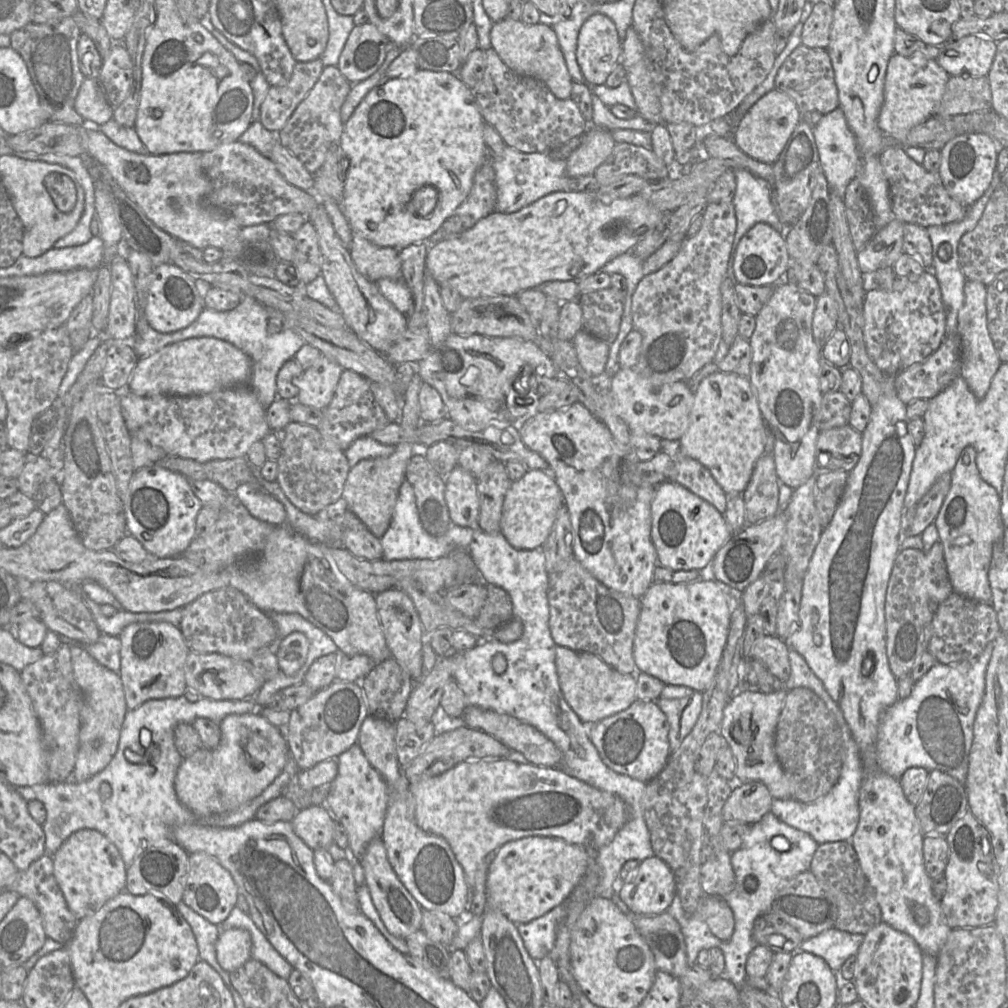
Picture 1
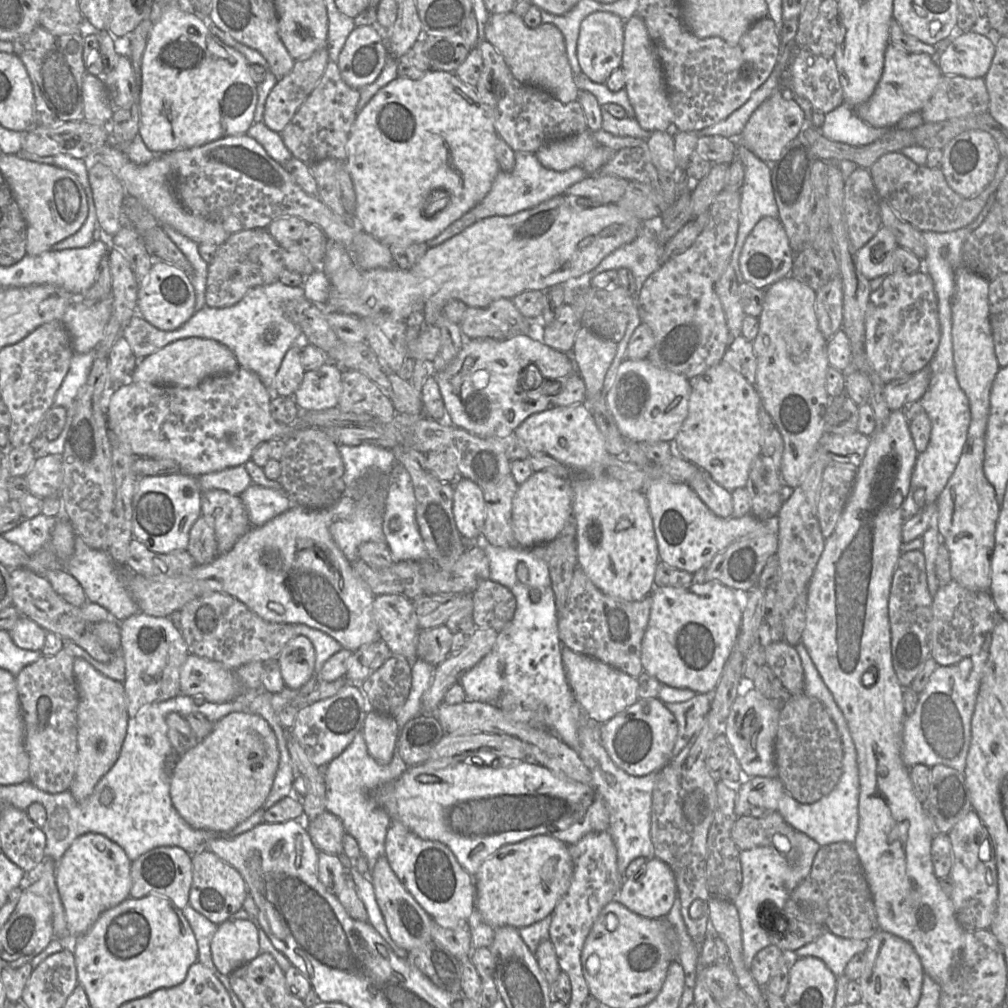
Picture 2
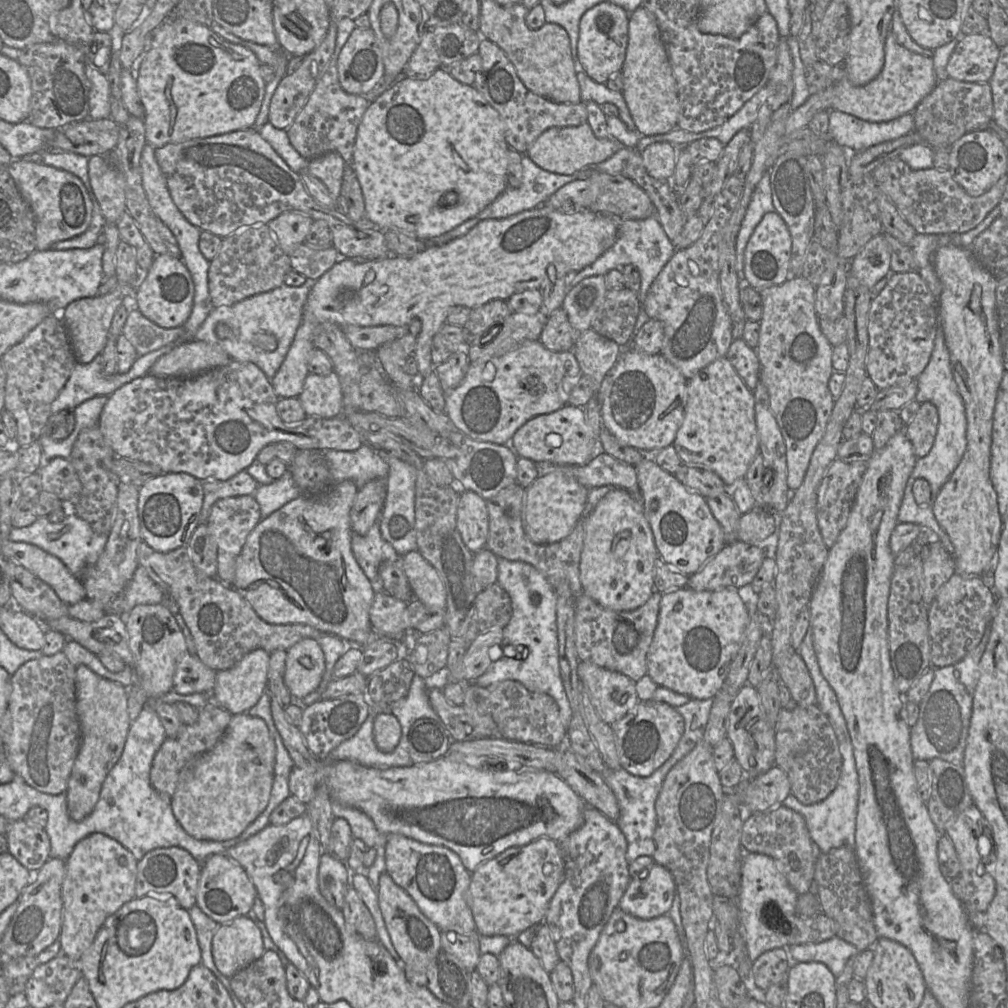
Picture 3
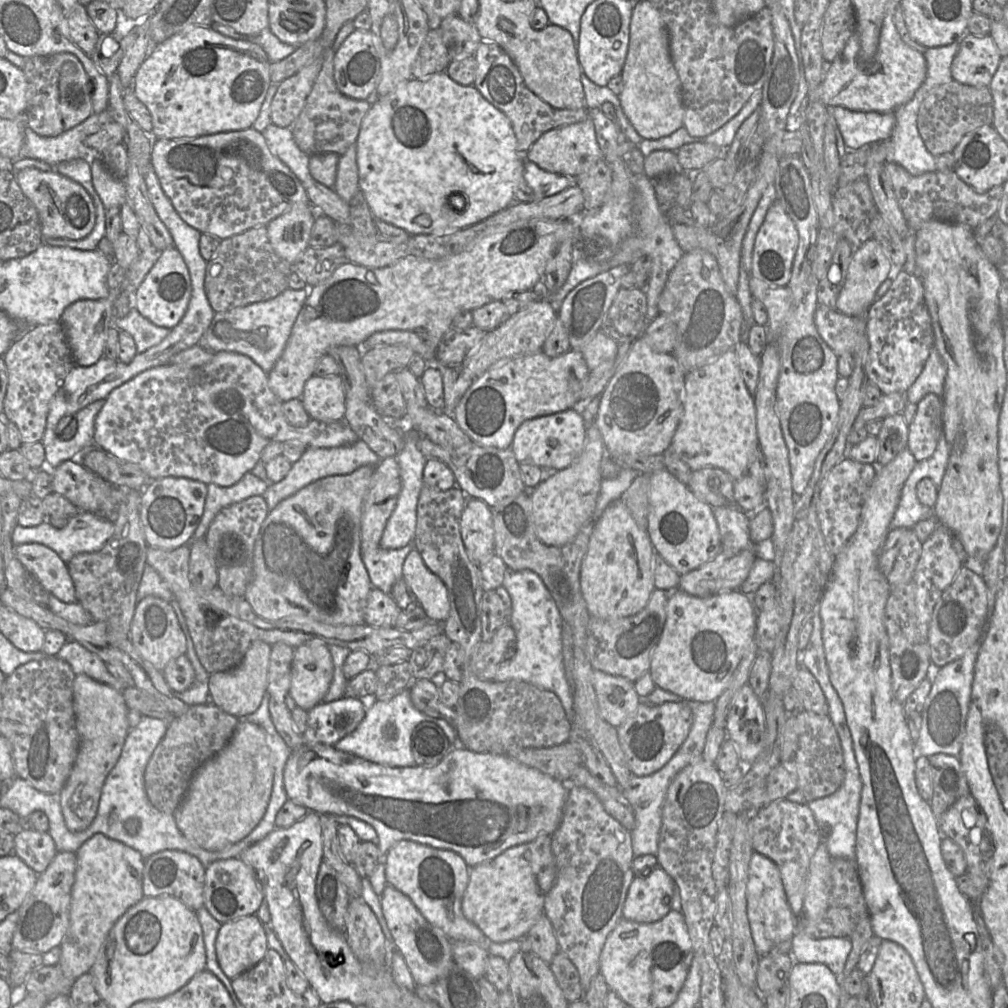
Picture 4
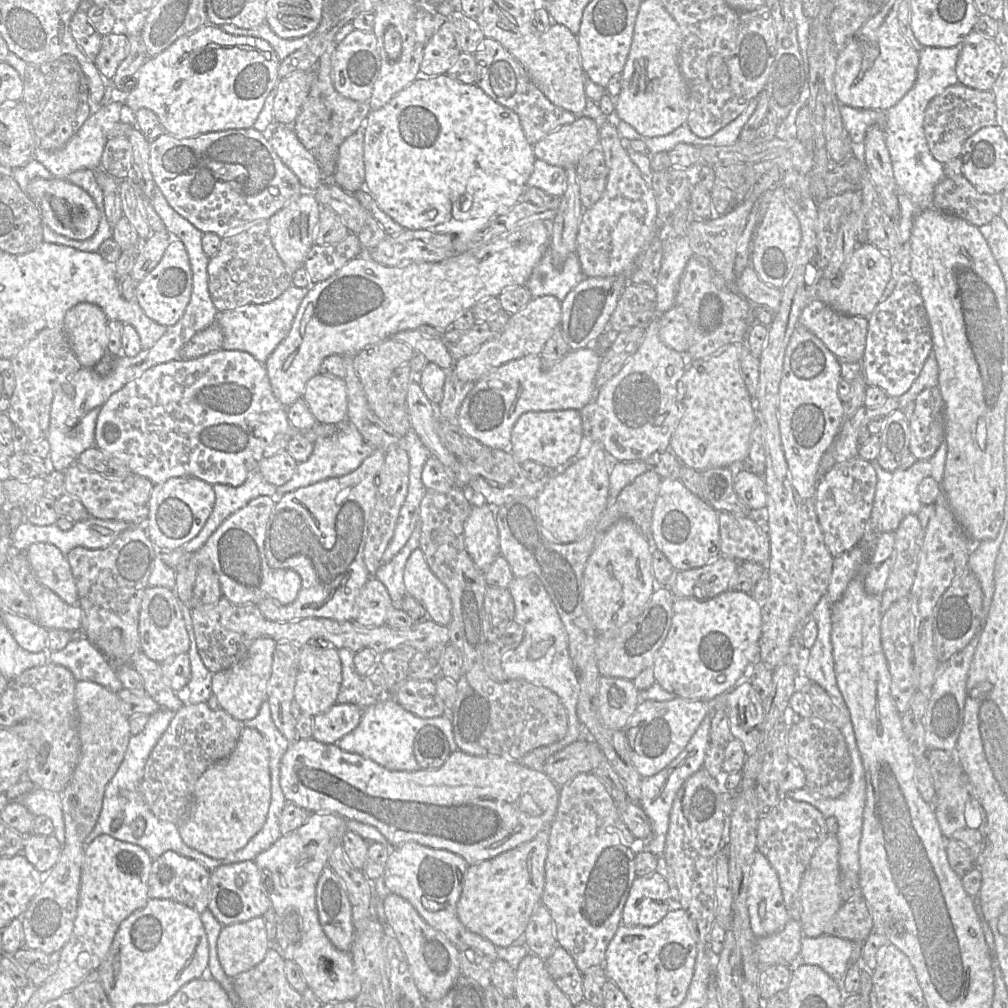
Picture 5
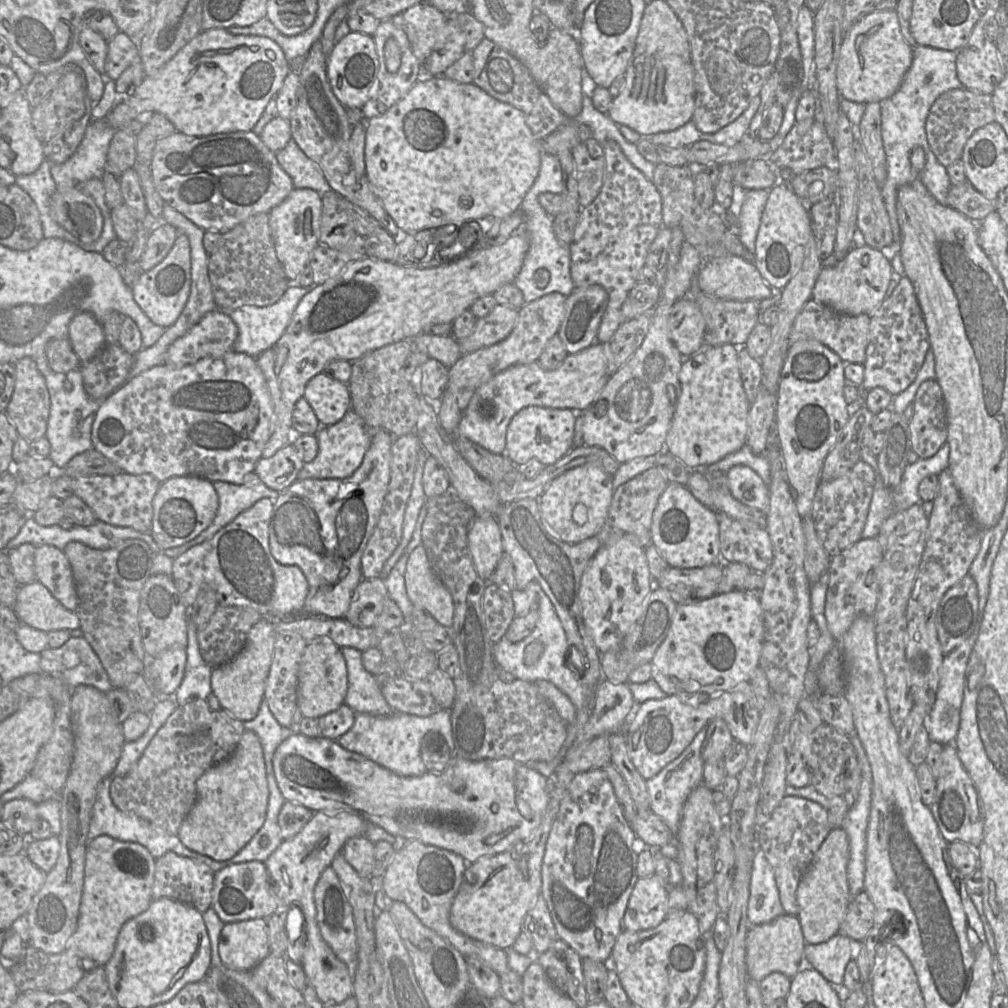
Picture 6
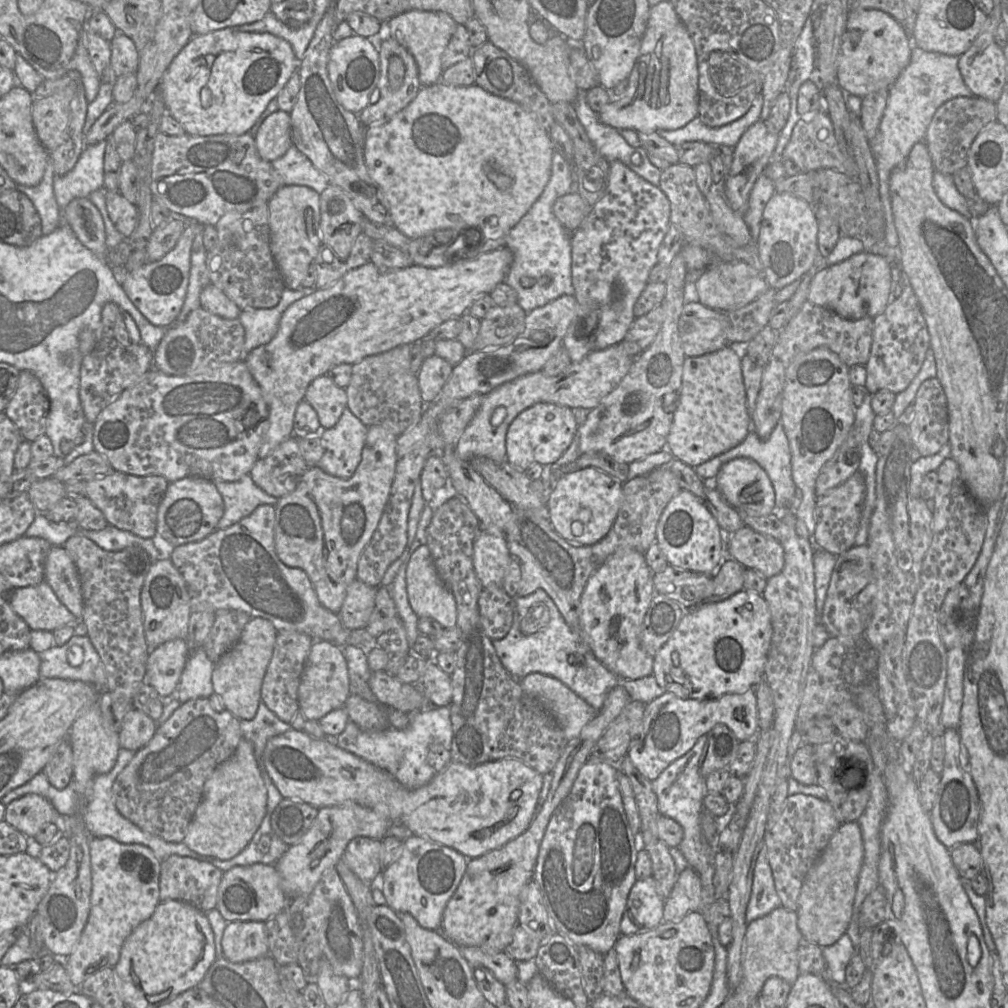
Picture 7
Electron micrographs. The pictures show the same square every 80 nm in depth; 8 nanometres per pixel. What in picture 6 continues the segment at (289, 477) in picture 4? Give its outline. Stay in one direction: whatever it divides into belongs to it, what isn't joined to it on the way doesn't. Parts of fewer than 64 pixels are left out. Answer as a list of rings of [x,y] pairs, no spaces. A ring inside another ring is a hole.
[[[348,410],[337,423],[321,427],[317,436],[319,451],[315,459],[304,463],[298,479],[345,479],[351,476],[361,465],[364,455],[370,447],[371,431],[362,419],[352,410]]]

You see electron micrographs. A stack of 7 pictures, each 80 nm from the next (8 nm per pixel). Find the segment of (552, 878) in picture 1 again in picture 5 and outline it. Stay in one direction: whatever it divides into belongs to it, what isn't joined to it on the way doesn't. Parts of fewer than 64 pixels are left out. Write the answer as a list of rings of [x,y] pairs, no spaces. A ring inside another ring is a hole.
[[[550,828],[543,829],[531,841],[525,844],[522,844],[511,850],[503,852],[489,860],[484,860],[474,865],[468,866],[468,870],[464,878],[460,898],[456,906],[456,913],[457,913],[458,919],[466,929],[484,937],[485,939],[490,941],[496,948],[509,947],[516,940],[523,939],[523,934],[528,925],[529,919],[532,913],[534,912],[534,910],[536,909],[536,907],[541,903],[541,897],[542,897],[544,884],[545,884],[545,861],[548,853],[549,837],[550,837]]]

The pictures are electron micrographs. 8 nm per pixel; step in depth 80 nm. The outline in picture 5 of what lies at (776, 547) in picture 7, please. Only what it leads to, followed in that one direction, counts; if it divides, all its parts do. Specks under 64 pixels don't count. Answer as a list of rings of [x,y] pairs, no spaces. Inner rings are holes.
[[[721,511],[721,512],[718,512],[718,521],[719,521],[719,532],[720,532],[720,555],[733,558],[739,562],[752,561],[755,563],[767,565],[770,558],[770,540],[769,540],[768,532],[767,532],[767,521],[765,519],[765,513],[764,513],[764,522],[760,522],[759,513],[753,513],[751,516],[736,516],[730,512]]]

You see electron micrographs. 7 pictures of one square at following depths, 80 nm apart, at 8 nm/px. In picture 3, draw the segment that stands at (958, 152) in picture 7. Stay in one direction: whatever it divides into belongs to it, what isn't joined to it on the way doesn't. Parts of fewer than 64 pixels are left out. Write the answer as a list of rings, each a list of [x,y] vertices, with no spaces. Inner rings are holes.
[[[951,78],[938,80],[935,88],[913,112],[915,131],[934,150],[949,149],[963,135],[986,129],[993,119],[993,98],[988,82],[970,83]]]

